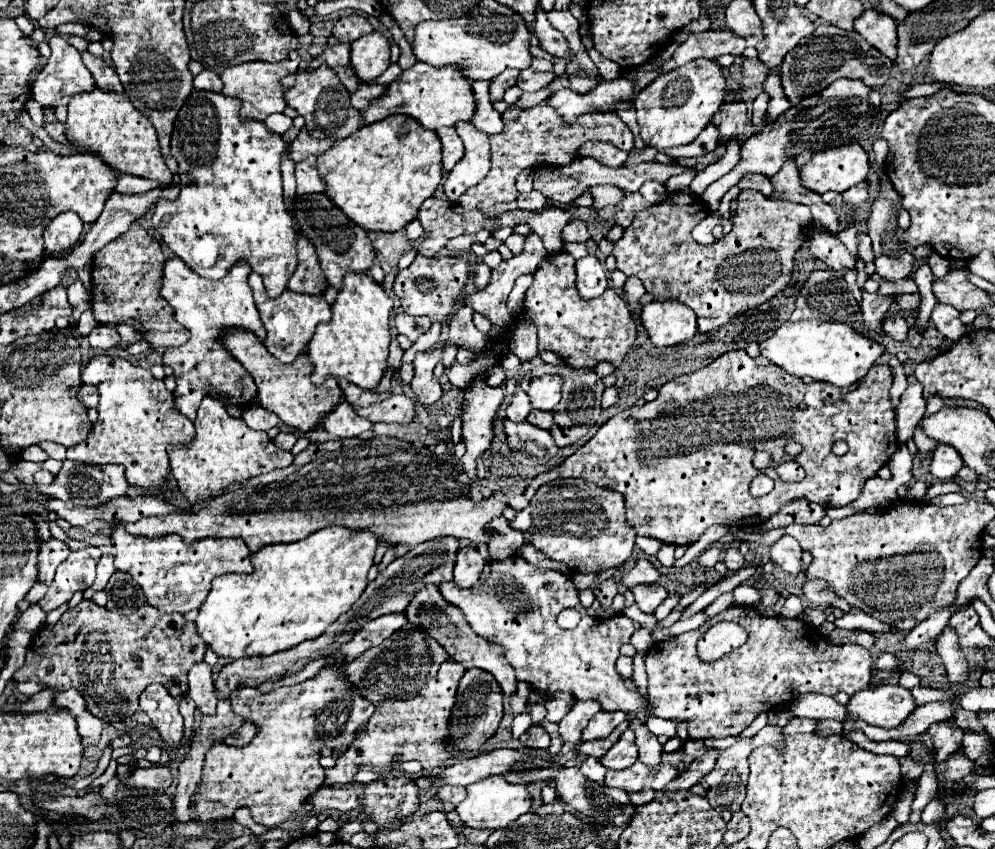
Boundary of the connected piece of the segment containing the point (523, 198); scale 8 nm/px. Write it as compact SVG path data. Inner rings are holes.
M532 190L530 194L520 194L518 200L516 200L518 208L520 210L532 210L532 212L538 212L546 206L546 196L542 192L536 192Z

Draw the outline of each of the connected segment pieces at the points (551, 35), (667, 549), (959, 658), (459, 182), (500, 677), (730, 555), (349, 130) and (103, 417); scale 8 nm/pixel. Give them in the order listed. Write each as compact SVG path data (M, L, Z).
M544 10L536 12L536 22L534 22L534 32L540 38L540 48L546 50L552 56L564 58L568 60L568 56L572 56L572 50L568 50L568 42L564 38L564 34L560 34L558 30L554 30L546 18Z
M664 544L664 546L658 550L656 558L660 560L662 566L672 566L672 564L674 564L674 546L672 546L672 544Z
M944 628L942 634L936 640L936 652L940 654L950 684L966 684L968 680L968 662L964 658L964 652L958 646L956 632L952 628Z
M456 122L456 132L464 142L464 156L446 178L444 192L448 200L456 202L468 188L476 186L490 170L488 136L472 122Z
M424 586L424 590L418 590L416 596L410 600L410 604L406 606L404 614L406 614L406 618L408 618L408 622L412 626L420 626L420 628L428 630L428 634L450 654L452 660L460 662L466 668L476 666L480 670L488 670L496 678L496 682L500 684L500 688L502 688L502 692L506 696L514 696L516 694L514 670L508 664L508 660L504 658L502 648L500 646L494 646L492 642L486 642L484 638L480 638L468 626L468 622L464 620L464 614L456 606L452 606L452 604L448 604L444 600L444 596L440 594L438 586Z
M728 548L726 550L726 558L724 558L724 564L728 566L728 572L738 572L742 566L744 566L746 558L742 556L742 552L738 548Z
M320 66L314 72L292 74L288 78L282 78L282 84L286 86L286 104L306 120L306 128L314 138L342 140L360 128L360 112L352 108L348 90L344 90L340 80L328 66Z
M112 356L92 358L82 370L82 380L98 388L98 420L88 440L68 448L66 458L78 464L122 464L130 486L160 488L170 470L168 446L188 446L194 438L194 424L174 410L172 392L150 370Z

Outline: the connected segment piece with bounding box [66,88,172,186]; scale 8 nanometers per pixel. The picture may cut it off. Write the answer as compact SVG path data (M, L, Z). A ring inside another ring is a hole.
M100 88L94 92L76 94L68 104L66 126L66 138L74 146L96 152L96 156L100 156L110 168L122 174L156 180L162 186L172 184L172 174L164 164L152 122L148 122L148 118L144 118L144 114L140 114L140 110L136 110L126 96L116 92L102 92Z

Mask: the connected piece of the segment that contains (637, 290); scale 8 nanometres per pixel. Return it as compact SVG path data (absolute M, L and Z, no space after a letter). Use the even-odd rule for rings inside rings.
M628 278L626 286L624 286L624 298L630 302L630 306L632 306L638 314L640 314L640 304L638 304L638 300L640 300L642 294L646 294L646 290L644 290L640 278Z

